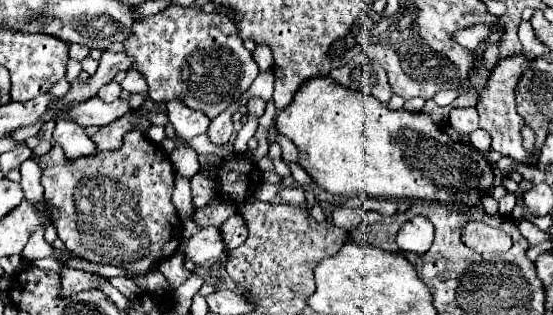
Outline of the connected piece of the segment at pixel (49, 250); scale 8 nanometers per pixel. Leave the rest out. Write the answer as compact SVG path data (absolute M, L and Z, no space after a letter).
M38 229L32 233L28 243L21 252L21 257L26 260L40 259L44 257L52 257L58 259L61 263L65 263L68 259L77 257L71 251L65 249L60 251L49 246L44 239L44 229Z

